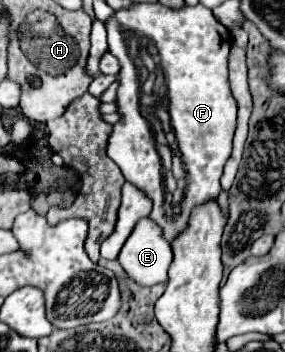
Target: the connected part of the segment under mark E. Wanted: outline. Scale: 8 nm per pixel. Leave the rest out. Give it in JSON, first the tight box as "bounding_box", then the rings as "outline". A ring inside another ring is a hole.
{"bounding_box":[118,217,172,285],"outline":[[[142,217],[126,239],[118,261],[140,285],[166,283],[166,271],[172,263],[172,249],[162,233],[158,233],[158,225],[154,225],[150,217]]]}

